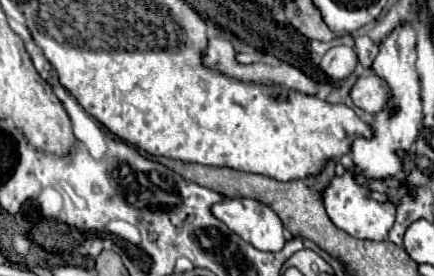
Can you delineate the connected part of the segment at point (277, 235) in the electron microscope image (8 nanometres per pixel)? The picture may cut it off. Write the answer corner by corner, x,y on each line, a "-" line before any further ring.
223,199
211,207
211,213
259,251
281,251
287,241
281,219
257,199

